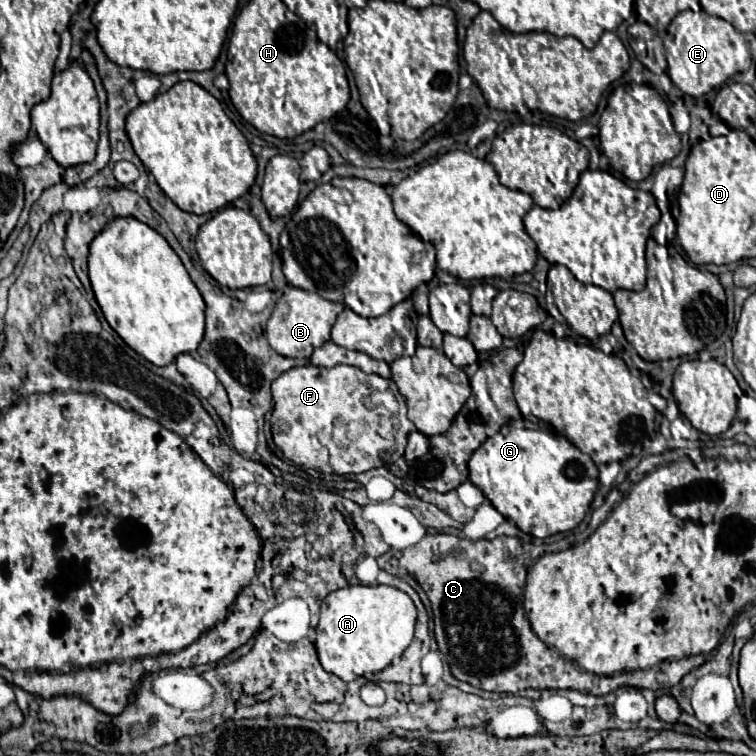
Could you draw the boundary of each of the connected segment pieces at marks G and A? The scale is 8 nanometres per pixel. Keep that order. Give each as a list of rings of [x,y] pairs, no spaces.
[[[523,418],[508,421],[496,435],[488,437],[468,461],[468,479],[490,499],[490,503],[524,533],[550,537],[578,527],[590,509],[598,489],[598,467],[562,435]]]
[[[348,585],[344,589],[332,591],[322,601],[314,647],[322,667],[328,673],[340,677],[342,681],[354,681],[362,675],[382,671],[392,663],[394,657],[400,657],[414,637],[414,623],[416,623],[416,607],[404,591],[388,585]]]

